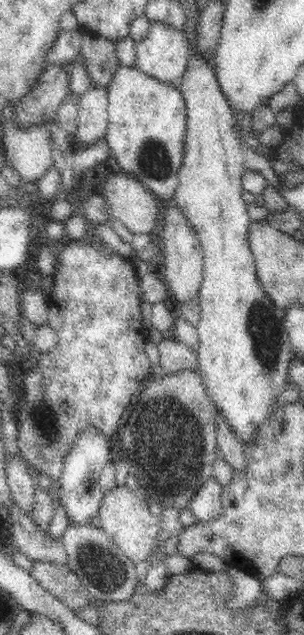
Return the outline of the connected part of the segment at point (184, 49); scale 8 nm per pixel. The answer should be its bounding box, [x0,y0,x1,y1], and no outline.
[134,20,192,84]

